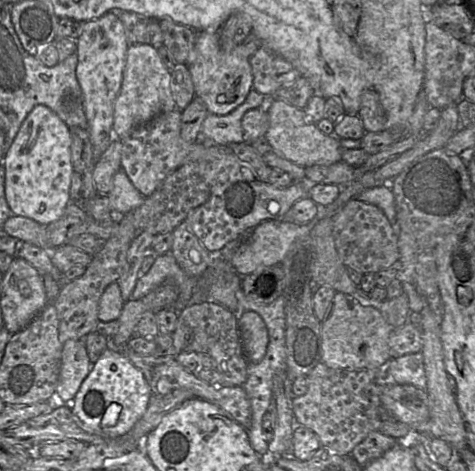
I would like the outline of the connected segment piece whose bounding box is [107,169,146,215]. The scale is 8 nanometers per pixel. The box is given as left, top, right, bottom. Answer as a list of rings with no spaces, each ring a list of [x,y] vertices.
[[[123,169],[115,173],[113,188],[107,197],[111,210],[121,215],[140,207],[146,198],[133,186]]]

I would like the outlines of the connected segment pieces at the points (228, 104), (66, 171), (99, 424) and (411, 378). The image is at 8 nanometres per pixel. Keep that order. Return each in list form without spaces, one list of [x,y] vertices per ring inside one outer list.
[[[220,29],[196,32],[192,62],[185,64],[191,74],[195,97],[203,101],[209,113],[227,115],[245,101],[253,88],[250,61],[240,54],[240,45],[231,50],[221,47]]]
[[[38,104],[22,122],[15,139],[5,152],[6,201],[17,216],[28,217],[41,225],[58,220],[70,201],[73,175],[71,129],[47,106]]]
[[[109,341],[109,347],[93,365],[74,397],[72,412],[95,433],[118,438],[129,433],[141,419],[153,396],[144,374]]]
[[[420,352],[390,359],[380,370],[384,371],[393,383],[410,384],[422,390],[427,388],[424,359]]]

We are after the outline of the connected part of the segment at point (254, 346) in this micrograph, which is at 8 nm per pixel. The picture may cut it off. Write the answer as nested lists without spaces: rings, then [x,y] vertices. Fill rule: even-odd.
[[[253,310],[237,315],[244,351],[250,363],[260,362],[269,343],[267,326],[262,317]]]

